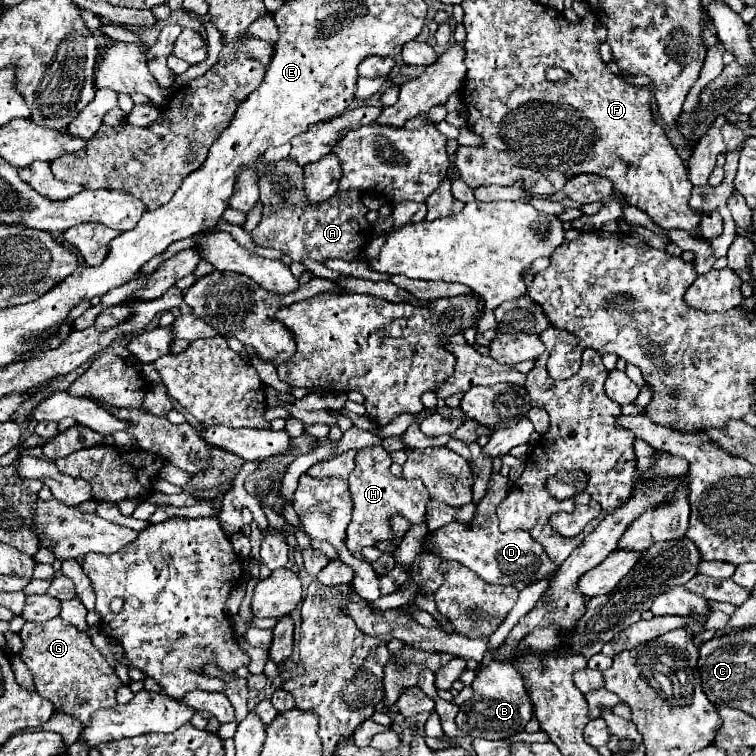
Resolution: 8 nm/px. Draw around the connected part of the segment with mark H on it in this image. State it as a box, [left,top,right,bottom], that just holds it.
[347,446,428,552]

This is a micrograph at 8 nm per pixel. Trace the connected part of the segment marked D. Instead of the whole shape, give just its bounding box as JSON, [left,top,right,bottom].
[429,458,557,590]

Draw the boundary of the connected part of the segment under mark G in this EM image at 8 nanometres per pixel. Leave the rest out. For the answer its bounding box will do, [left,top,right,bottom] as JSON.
[19,616,123,726]

